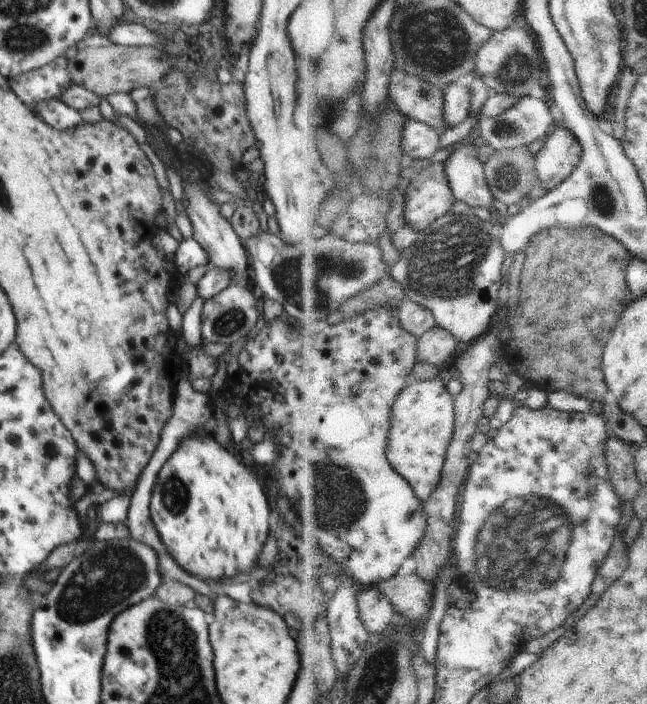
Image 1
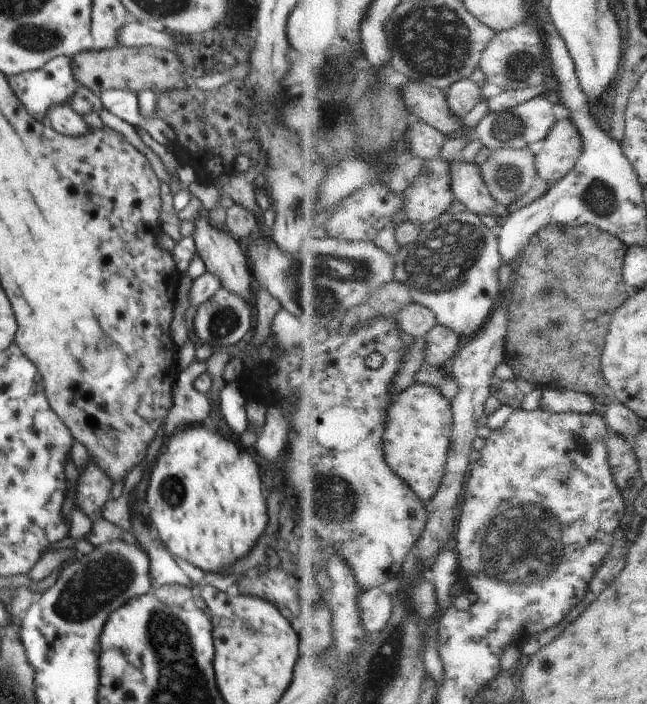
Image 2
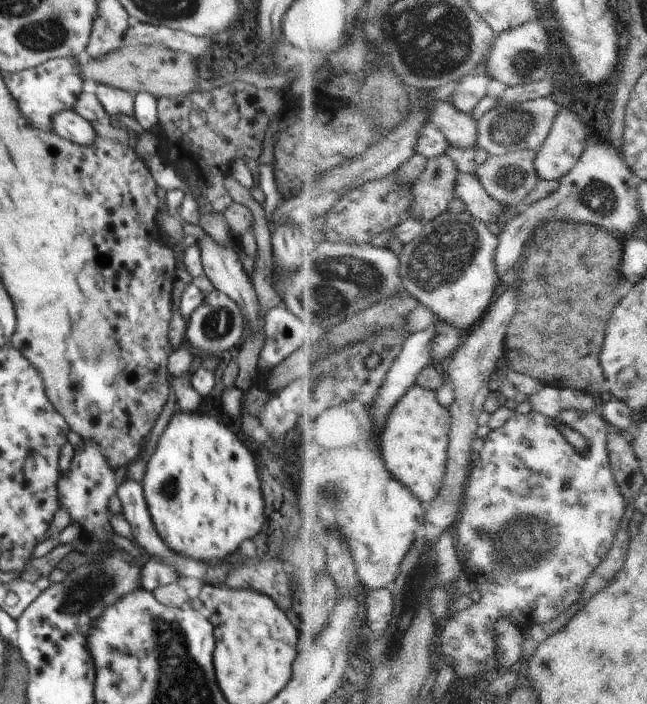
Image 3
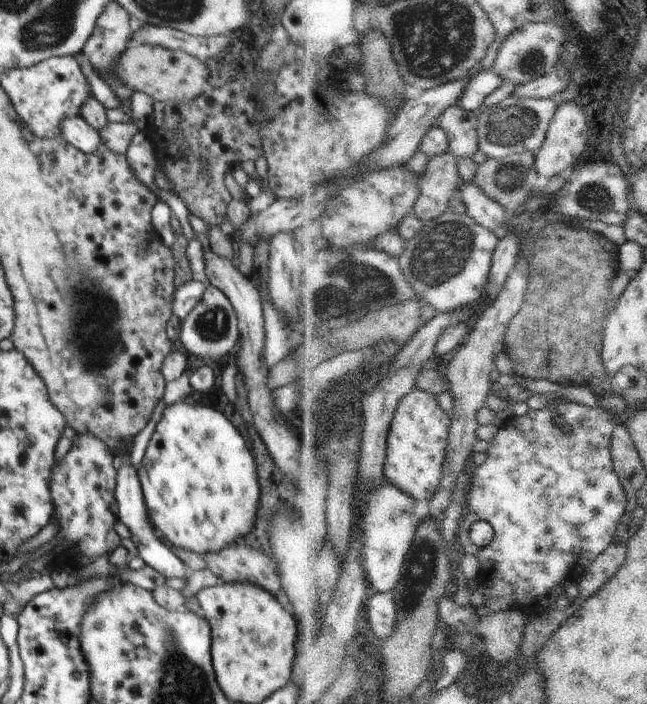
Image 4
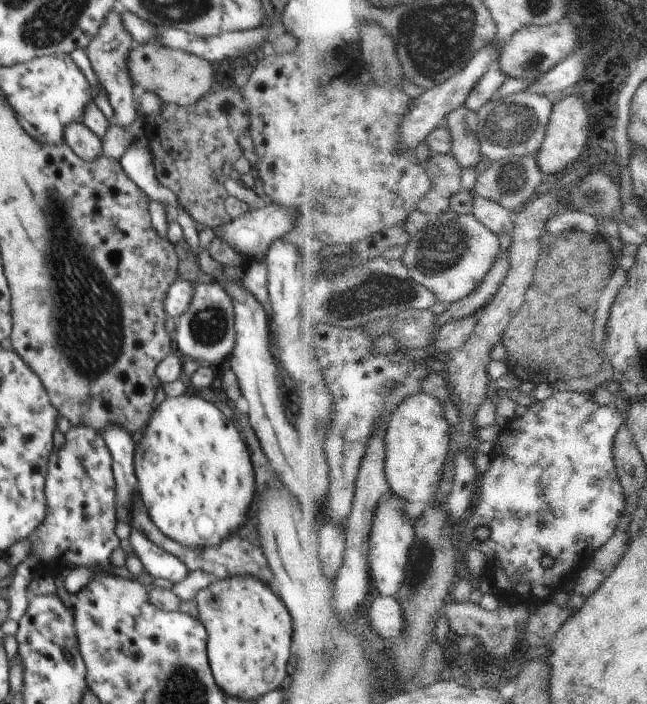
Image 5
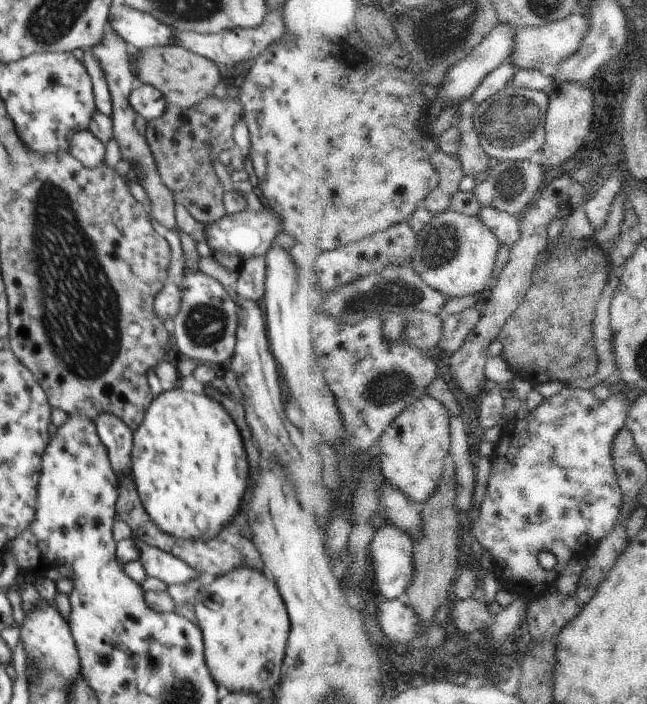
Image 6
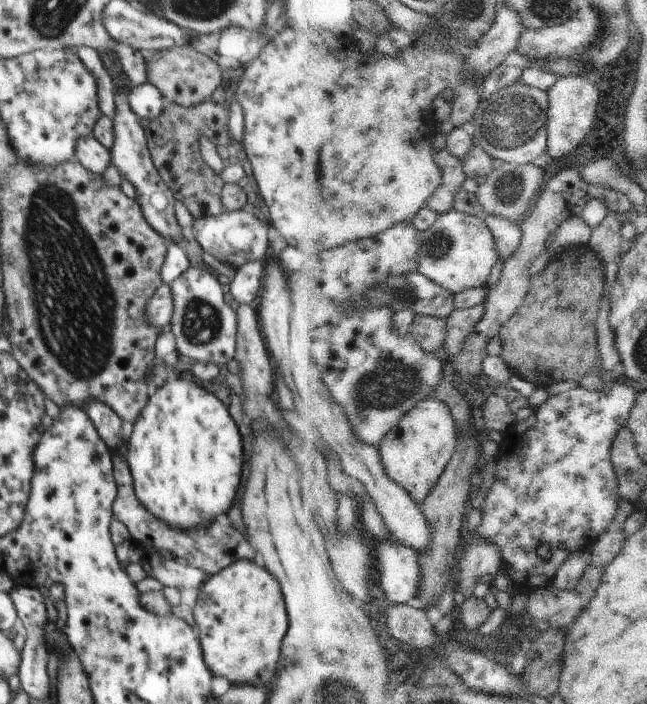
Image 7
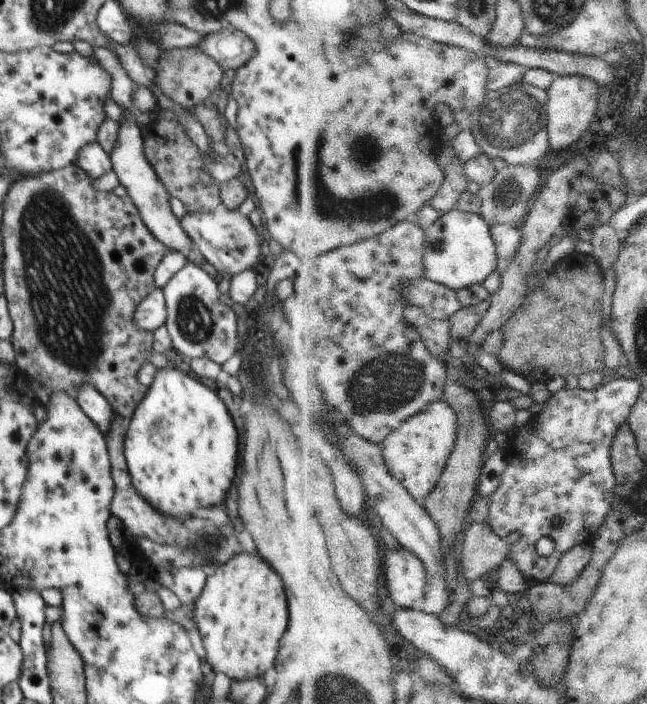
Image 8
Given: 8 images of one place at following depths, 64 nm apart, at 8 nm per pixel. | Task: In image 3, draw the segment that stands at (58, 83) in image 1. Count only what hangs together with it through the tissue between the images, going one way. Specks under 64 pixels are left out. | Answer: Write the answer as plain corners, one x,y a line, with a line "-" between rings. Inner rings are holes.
75,57
50,59
40,66
22,72
3,73
2,76
26,120
37,126
40,131
52,131
54,114
60,113
61,110
72,109
82,94
84,84

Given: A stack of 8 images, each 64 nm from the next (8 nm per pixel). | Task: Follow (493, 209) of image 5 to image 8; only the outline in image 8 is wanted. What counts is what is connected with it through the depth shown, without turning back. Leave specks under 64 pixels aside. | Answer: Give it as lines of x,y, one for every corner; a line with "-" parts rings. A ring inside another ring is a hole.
508,223
494,225
493,235
499,252
498,272
503,276
512,262
514,262
520,248
522,248
525,236
521,226
514,226

